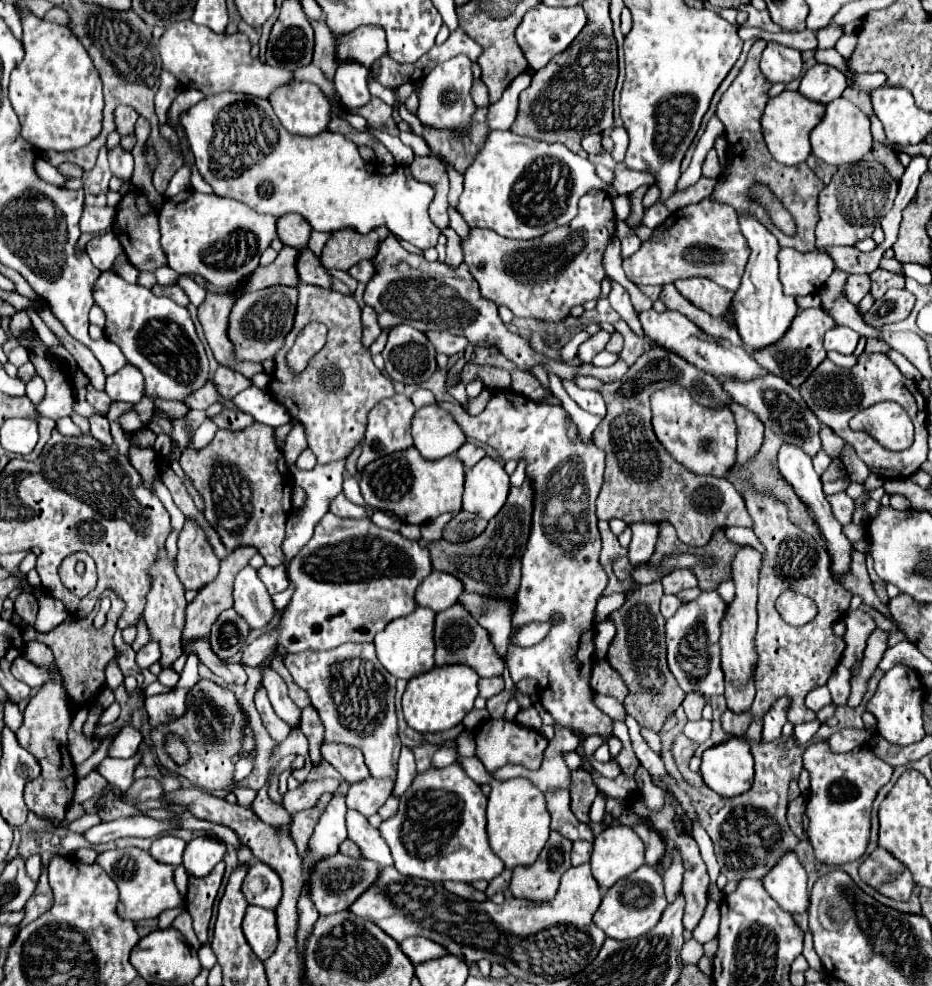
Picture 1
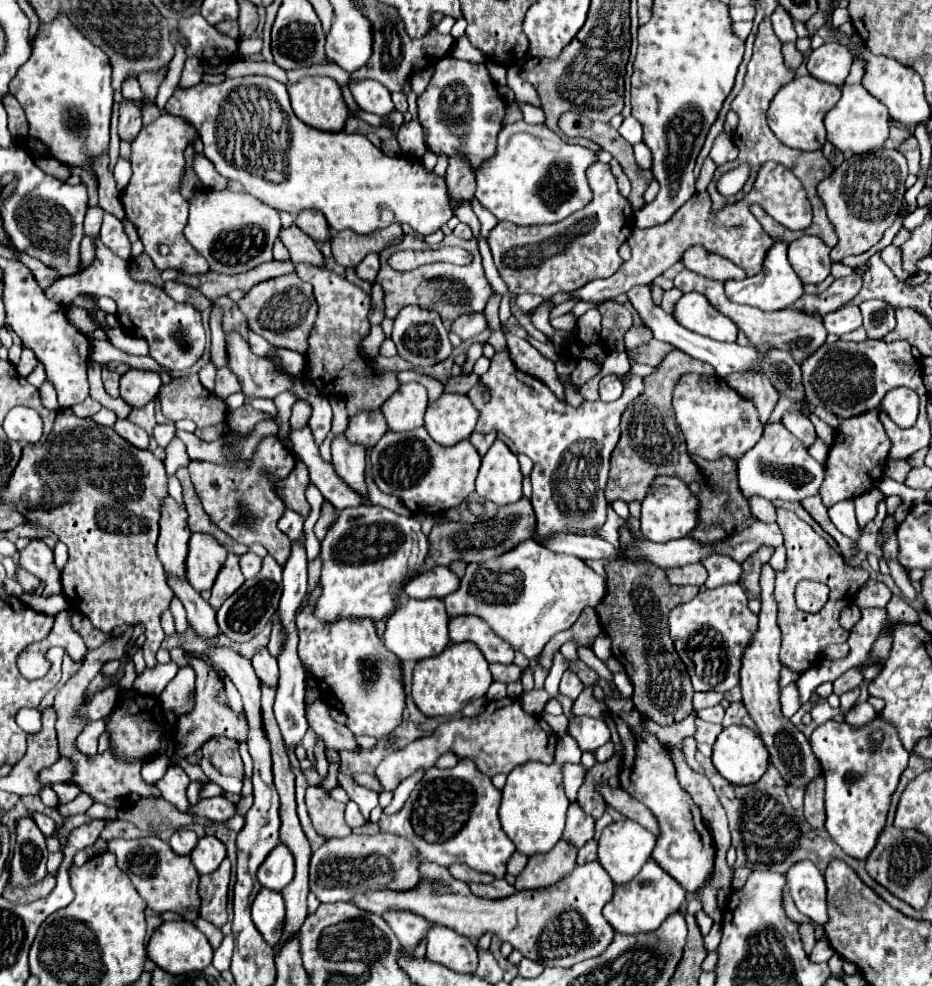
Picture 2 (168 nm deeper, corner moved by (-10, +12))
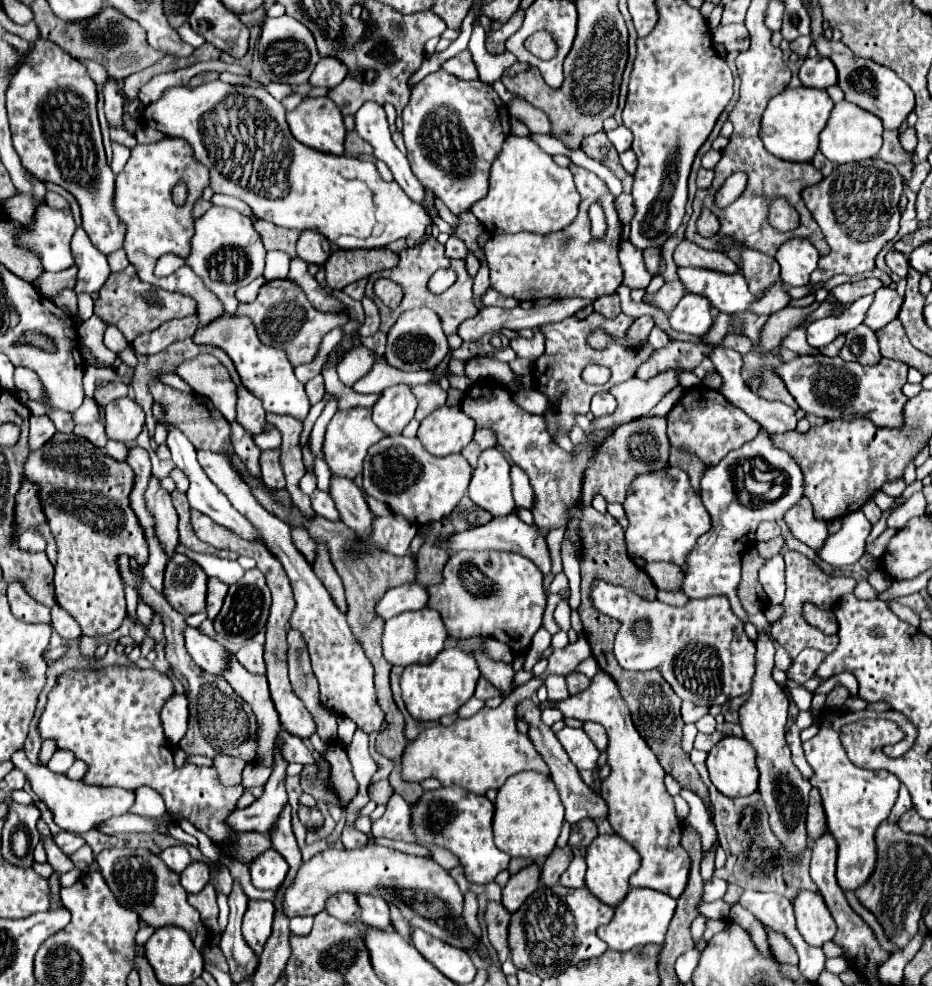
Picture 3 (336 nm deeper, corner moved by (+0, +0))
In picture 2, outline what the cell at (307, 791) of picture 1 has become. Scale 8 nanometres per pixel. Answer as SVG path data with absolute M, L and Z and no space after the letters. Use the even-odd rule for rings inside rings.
M355 774L353 778L357 778L357 782L359 782L361 786L365 786L365 788L371 788L371 790L375 790L375 792L383 792L383 786L379 784L377 776L373 776L373 774Z

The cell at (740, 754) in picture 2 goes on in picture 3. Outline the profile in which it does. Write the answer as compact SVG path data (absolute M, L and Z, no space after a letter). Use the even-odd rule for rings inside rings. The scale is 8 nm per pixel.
M727 736L719 740L707 756L707 770L715 788L729 798L747 796L757 790L755 750L745 738Z

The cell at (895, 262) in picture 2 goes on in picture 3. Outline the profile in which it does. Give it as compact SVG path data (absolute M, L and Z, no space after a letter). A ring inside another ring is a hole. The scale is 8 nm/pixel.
M889 250L887 256L885 256L885 262L887 262L887 266L889 266L899 278L905 278L905 276L907 276L907 268L909 268L907 258L905 258L903 254L899 254L897 250Z

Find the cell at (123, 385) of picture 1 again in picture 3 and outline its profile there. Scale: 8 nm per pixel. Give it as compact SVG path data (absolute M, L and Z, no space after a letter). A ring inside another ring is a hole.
M119 398L105 406L105 432L119 442L131 442L145 424L143 408L131 398Z

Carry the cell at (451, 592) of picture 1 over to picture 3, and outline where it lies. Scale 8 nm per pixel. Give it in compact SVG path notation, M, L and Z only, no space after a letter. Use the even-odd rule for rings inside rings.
M403 584L399 588L387 590L387 594L377 604L379 618L393 618L407 610L423 610L429 602L429 592L421 584Z

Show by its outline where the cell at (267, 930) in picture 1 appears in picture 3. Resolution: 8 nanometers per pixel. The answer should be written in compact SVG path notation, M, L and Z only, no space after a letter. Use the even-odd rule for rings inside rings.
M249 900L249 908L243 916L243 936L253 952L259 956L271 936L275 906L269 900Z

